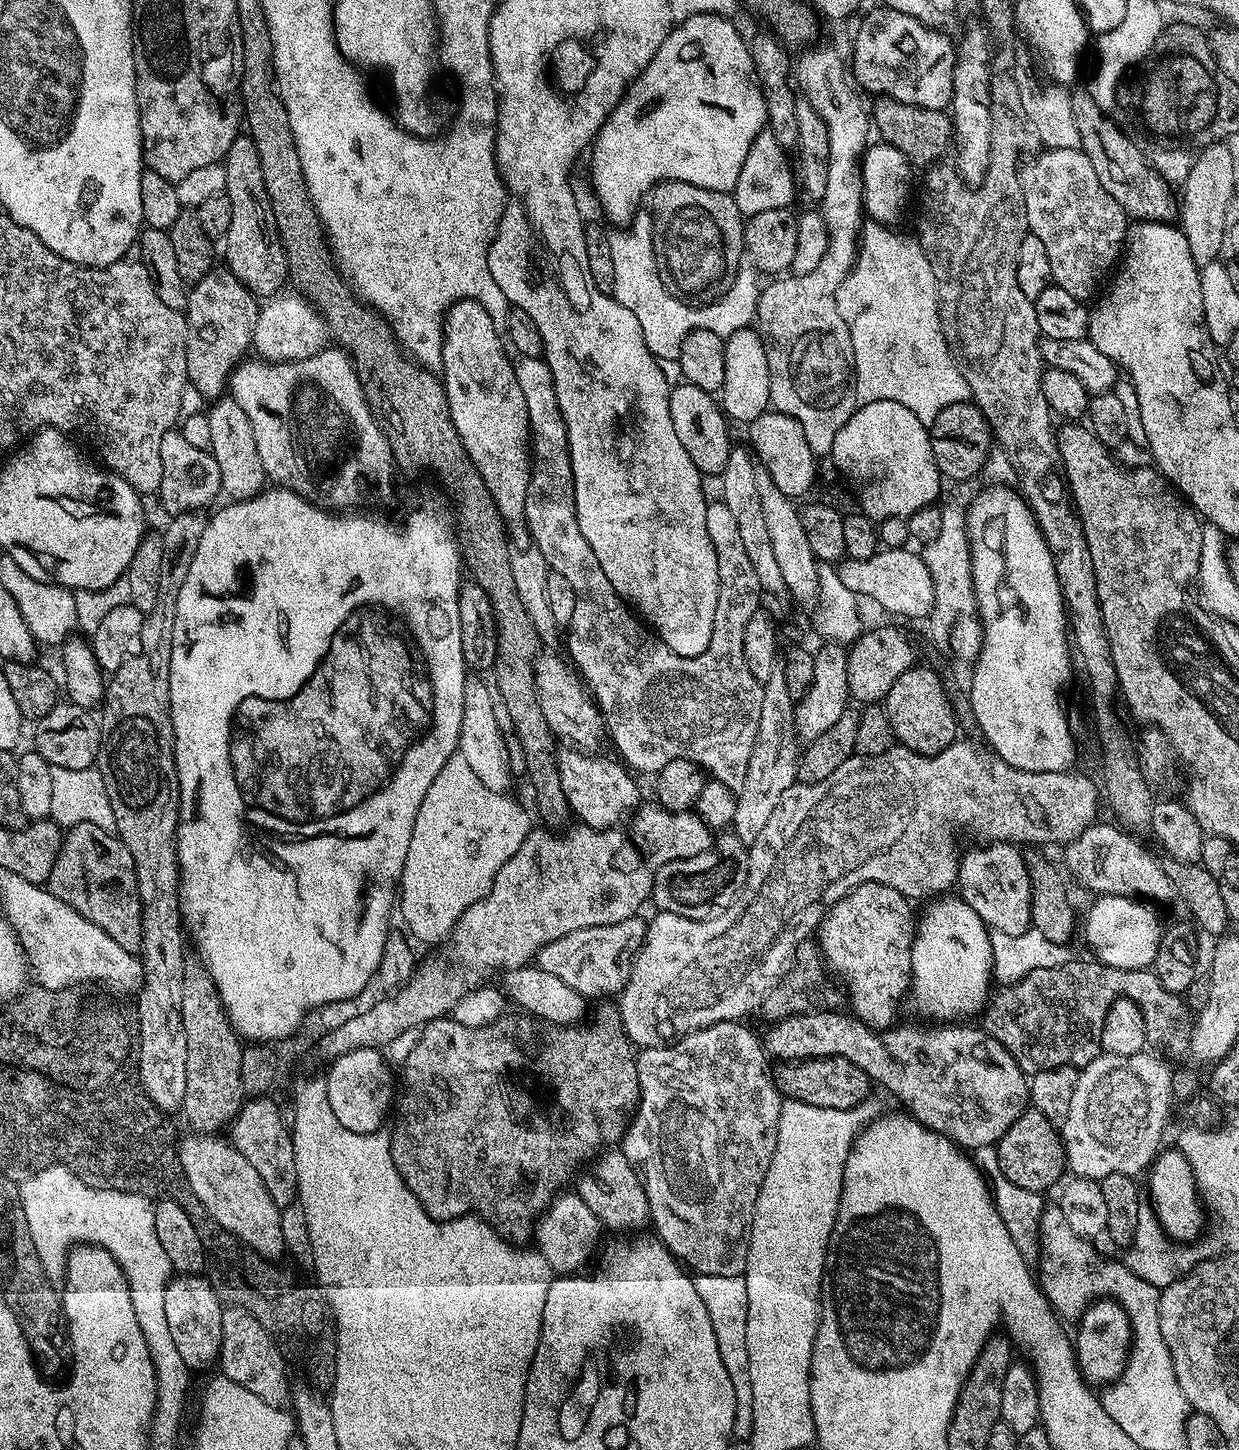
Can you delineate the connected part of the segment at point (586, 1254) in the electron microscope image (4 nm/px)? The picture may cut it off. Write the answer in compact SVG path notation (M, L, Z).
M564 1190L535 1221L534 1244L542 1254L542 1258L546 1258L553 1273L576 1274L583 1269L580 1267L591 1258L592 1251L594 1251L593 1256L597 1251L601 1243L600 1232L602 1233L602 1225L600 1219L594 1214L594 1210L590 1210L590 1206L586 1206L586 1202L582 1202L582 1198L577 1196L575 1191Z

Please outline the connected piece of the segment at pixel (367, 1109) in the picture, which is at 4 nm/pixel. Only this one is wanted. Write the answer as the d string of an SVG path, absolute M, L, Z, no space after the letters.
M364 1047L350 1051L348 1054L335 1057L331 1061L331 1068L328 1076L325 1075L325 1099L328 1099L331 1112L338 1118L340 1125L346 1127L352 1133L374 1133L381 1131L386 1120L386 1116L391 1113L396 1089L394 1090L394 1076L392 1070L384 1058L385 1053L381 1049Z

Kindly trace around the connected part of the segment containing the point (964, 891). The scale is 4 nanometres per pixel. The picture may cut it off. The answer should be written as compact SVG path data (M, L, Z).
M988 842L972 848L964 857L960 868L955 869L959 895L984 920L992 932L1018 935L1032 927L1030 902L1032 887L1025 853L1017 845L1007 842Z

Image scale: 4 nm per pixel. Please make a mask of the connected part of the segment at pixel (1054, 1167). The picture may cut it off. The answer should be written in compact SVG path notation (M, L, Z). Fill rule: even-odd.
M1025 1110L1020 1115L1018 1122L1014 1122L1014 1126L1010 1126L1010 1130L1006 1130L1006 1134L1002 1134L999 1144L995 1145L995 1152L996 1160L1000 1163L999 1175L1014 1182L1014 1186L1022 1186L1026 1190L1034 1190L1041 1194L1047 1193L1047 1188L1066 1172L1064 1142L1061 1133L1058 1131L1057 1125L1049 1122L1041 1112L1035 1110Z

